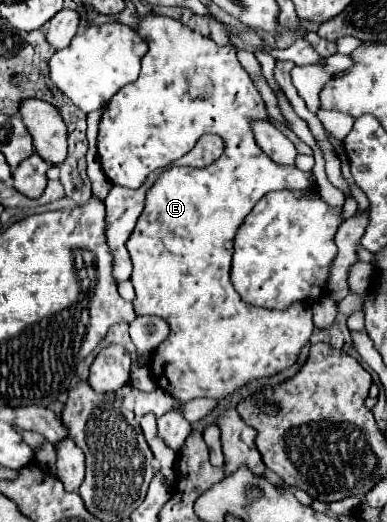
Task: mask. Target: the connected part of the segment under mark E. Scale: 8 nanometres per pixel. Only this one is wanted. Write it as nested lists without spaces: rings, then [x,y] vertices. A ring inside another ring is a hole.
[[[167,16],[141,18],[139,34],[147,40],[149,52],[141,60],[141,74],[133,86],[119,90],[103,108],[99,120],[97,152],[105,176],[115,186],[137,188],[143,184],[149,172],[161,166],[169,166],[177,158],[185,156],[203,134],[217,134],[225,142],[225,152],[209,168],[171,166],[157,178],[155,186],[147,194],[145,210],[126,242],[133,260],[131,282],[135,288],[135,314],[159,316],[169,324],[169,338],[165,338],[151,354],[149,370],[177,402],[187,404],[193,398],[227,398],[247,386],[251,380],[271,378],[291,368],[303,346],[313,334],[311,306],[305,302],[291,306],[289,310],[257,308],[237,294],[229,280],[233,242],[245,216],[269,190],[299,190],[316,182],[312,171],[304,172],[295,166],[277,166],[267,160],[267,154],[257,146],[253,134],[253,122],[269,120],[267,106],[253,84],[251,74],[237,60],[235,46],[217,46],[203,34],[183,26]],[[159,362],[167,382],[159,378]]]

